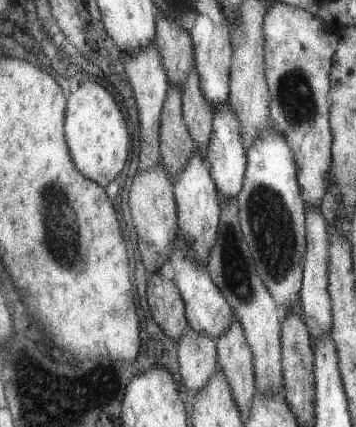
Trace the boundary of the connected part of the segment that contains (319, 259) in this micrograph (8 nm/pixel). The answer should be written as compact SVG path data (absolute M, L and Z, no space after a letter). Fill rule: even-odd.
M308 203L308 241L305 241L302 290L299 293L299 302L307 323L311 339L316 335L331 332L331 299L328 294L328 241L326 241L326 227L318 206Z

